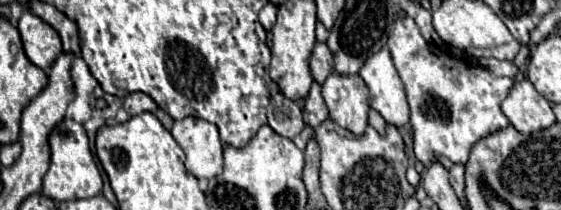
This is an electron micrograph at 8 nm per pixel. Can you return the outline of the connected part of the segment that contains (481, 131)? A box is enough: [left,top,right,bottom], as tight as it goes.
[388,17,514,165]

